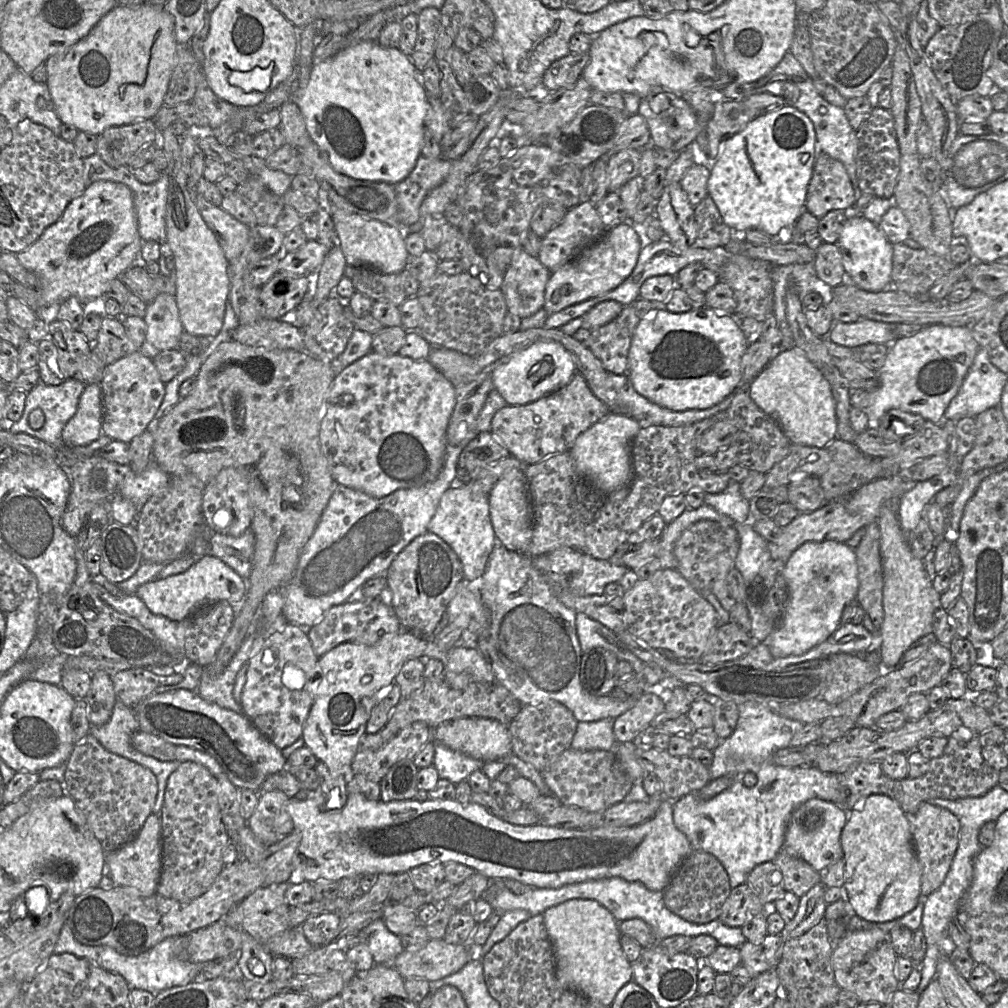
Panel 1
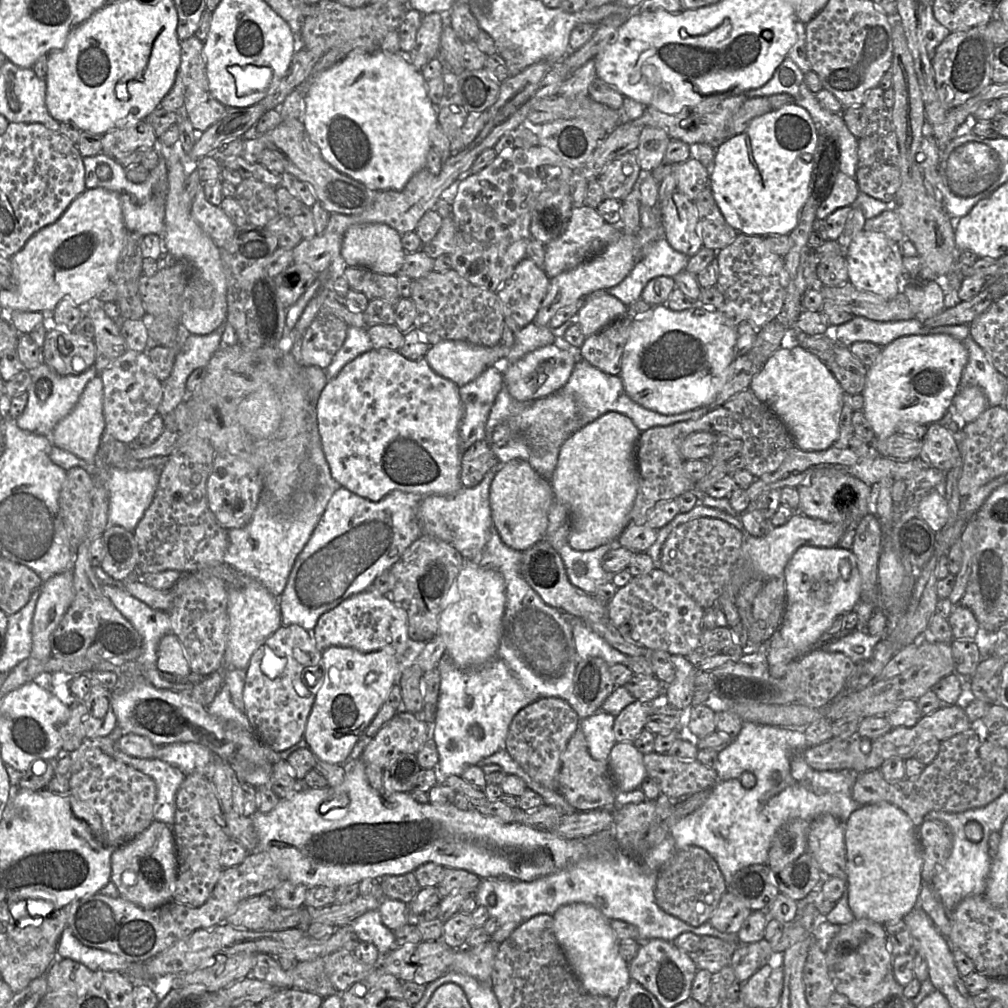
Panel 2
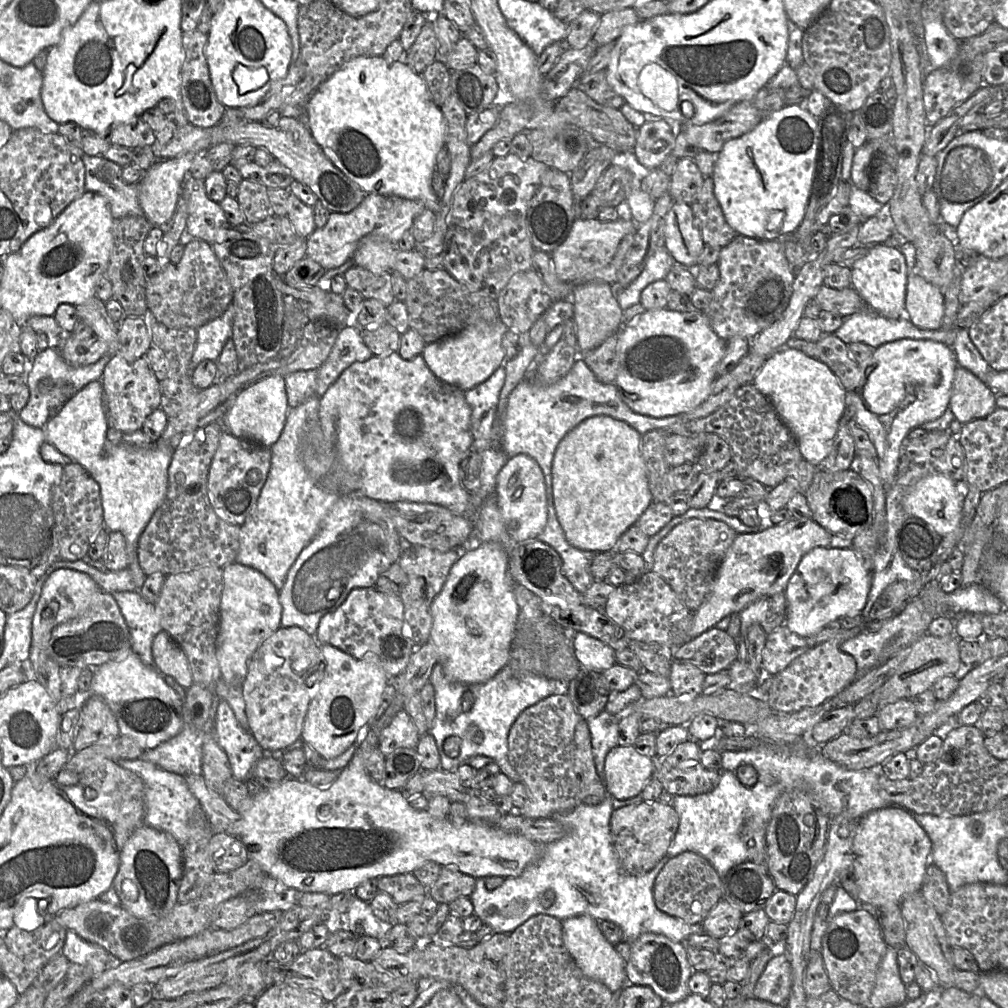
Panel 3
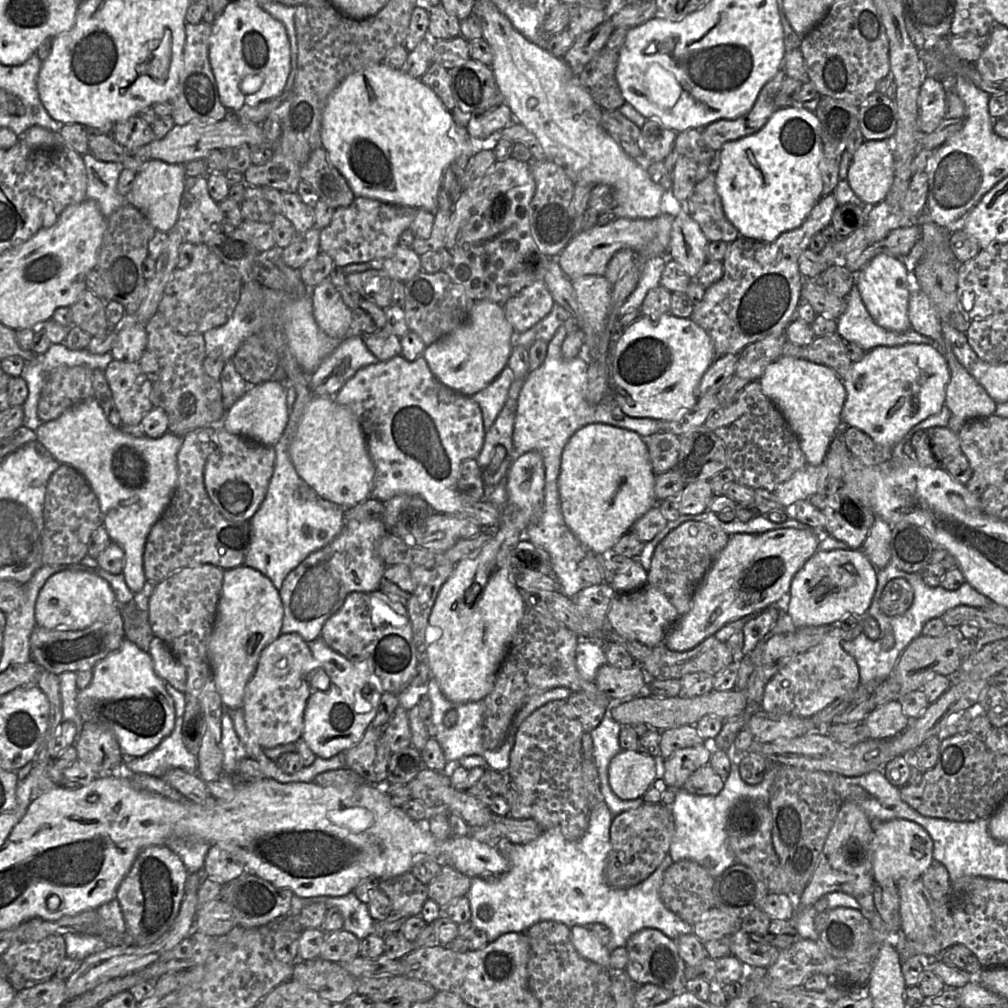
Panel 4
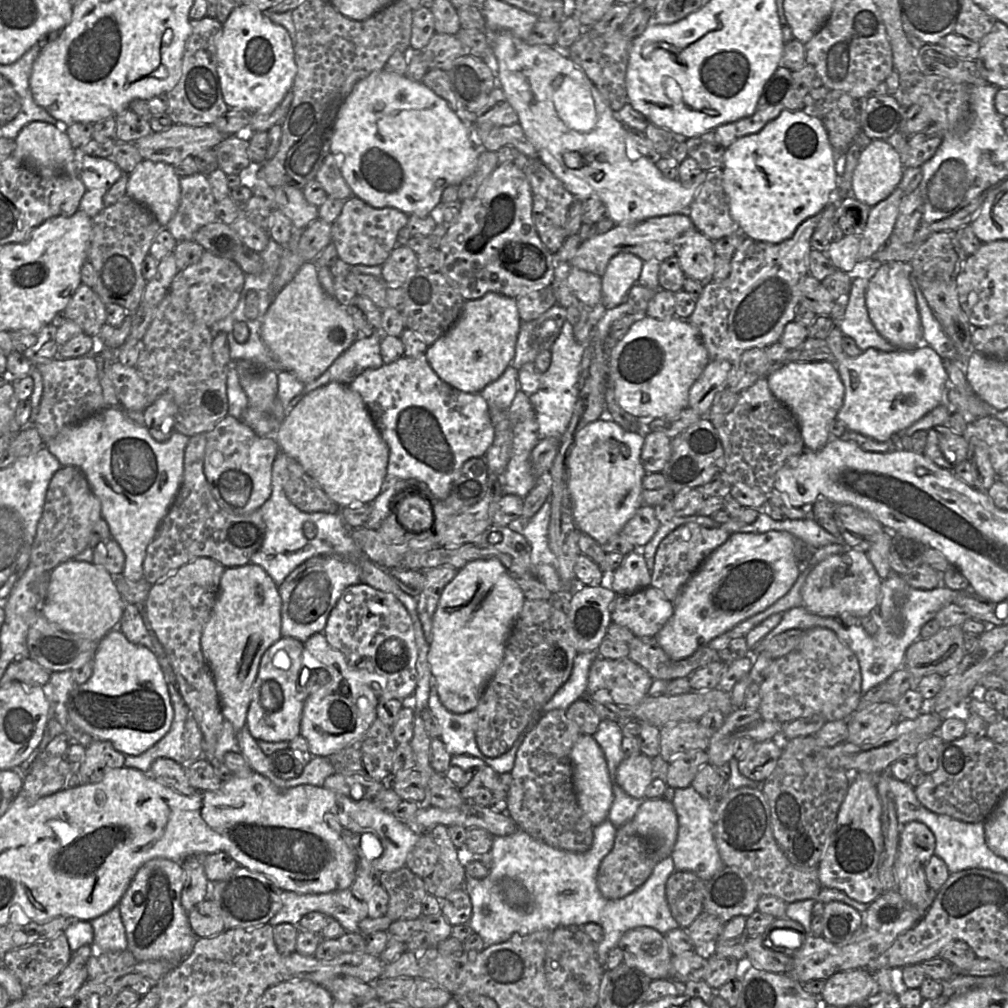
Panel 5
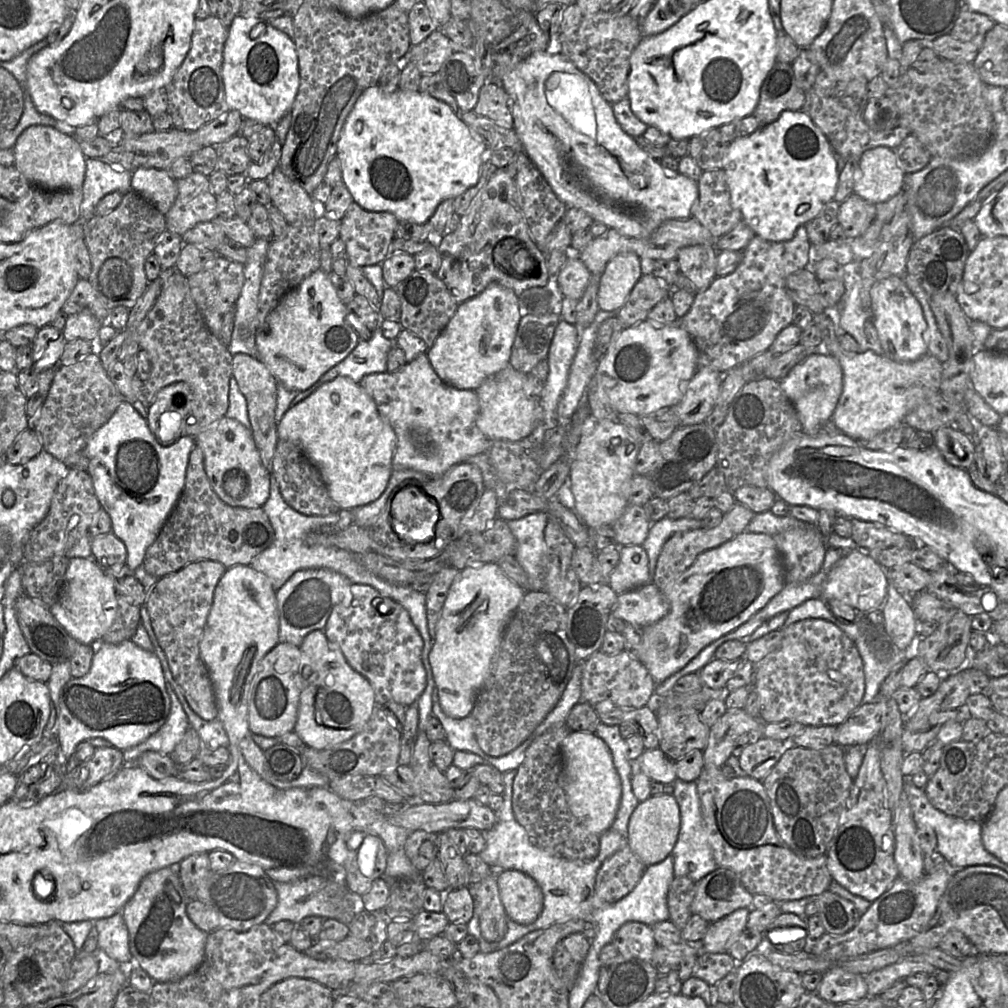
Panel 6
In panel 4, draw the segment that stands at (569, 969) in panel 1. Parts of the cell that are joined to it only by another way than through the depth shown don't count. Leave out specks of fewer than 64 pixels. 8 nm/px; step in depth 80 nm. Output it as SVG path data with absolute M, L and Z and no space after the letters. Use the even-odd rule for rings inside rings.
M575 925L570 931L572 943L581 957L613 972L610 966L611 952L586 926Z

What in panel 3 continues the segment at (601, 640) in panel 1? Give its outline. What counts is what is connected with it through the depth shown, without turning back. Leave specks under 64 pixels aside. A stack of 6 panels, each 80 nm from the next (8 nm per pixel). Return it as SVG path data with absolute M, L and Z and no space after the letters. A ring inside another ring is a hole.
M575 633L573 647L581 668L603 672L616 664L615 651L585 633Z

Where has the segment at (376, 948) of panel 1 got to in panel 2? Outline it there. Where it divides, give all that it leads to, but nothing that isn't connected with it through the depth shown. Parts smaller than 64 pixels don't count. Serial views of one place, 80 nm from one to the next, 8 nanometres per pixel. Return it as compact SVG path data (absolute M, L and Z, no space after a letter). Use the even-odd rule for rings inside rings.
M369 910L354 919L350 924L358 939L373 943L381 956L395 947L394 933L382 923L378 910Z

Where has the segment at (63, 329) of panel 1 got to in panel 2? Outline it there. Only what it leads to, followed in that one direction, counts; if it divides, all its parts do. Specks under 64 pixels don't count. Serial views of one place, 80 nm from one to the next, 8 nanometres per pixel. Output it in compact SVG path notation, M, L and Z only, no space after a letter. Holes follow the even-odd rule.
M52 324L41 348L43 362L59 375L79 375L95 363L94 339Z

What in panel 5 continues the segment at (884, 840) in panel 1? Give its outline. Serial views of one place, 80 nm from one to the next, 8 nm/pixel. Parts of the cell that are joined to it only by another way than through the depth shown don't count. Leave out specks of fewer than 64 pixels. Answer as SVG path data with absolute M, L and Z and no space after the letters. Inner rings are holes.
M908 822L902 825L899 836L899 859L903 863L918 860L925 866L935 852L935 836L921 822Z

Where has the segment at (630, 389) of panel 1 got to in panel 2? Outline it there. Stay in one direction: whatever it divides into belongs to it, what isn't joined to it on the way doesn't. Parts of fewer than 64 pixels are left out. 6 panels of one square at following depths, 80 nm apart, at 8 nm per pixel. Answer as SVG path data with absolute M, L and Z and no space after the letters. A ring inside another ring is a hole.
M584 359L575 363L569 380L559 392L568 394L574 398L579 409L580 427L584 427L607 412L615 411L628 416L640 432L643 432L656 426L669 426L683 421L698 419L710 412L712 409L717 408L701 407L675 415L663 415L646 409L632 400L626 393L620 375L607 374Z

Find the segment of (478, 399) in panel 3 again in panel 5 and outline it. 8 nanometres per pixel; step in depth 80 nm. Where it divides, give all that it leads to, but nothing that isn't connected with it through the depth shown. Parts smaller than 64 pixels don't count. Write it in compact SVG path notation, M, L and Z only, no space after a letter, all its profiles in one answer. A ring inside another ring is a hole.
M509 365L495 381L480 391L488 404L493 425L507 417L507 410L518 390L518 370Z

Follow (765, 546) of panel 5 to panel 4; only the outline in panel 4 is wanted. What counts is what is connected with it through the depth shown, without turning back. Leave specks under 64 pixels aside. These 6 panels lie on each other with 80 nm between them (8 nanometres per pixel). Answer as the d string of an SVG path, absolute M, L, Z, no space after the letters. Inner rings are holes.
M810 527L731 535L695 591L690 611L670 628L663 644L675 652L691 650L726 624L782 603L793 577L818 551L821 538Z

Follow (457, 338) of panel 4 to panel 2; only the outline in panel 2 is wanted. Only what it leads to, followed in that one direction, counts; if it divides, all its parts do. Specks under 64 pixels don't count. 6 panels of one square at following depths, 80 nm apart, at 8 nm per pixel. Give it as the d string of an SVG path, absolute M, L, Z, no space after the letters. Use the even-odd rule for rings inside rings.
M443 340L430 346L425 359L437 374L461 387L497 363L508 350L502 343L487 347L462 340Z

